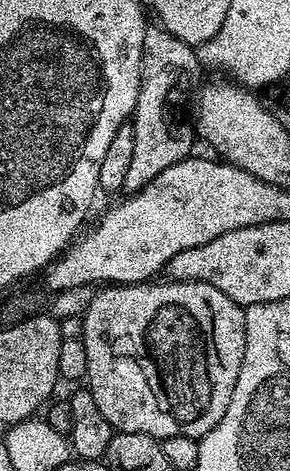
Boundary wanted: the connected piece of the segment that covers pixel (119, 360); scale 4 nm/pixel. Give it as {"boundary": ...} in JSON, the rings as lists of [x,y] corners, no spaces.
{"boundary":[[[174,281],[169,285],[153,285],[154,283],[140,284],[114,284],[94,292],[89,306],[84,309],[85,342],[87,353],[87,388],[95,399],[99,411],[103,411],[103,419],[111,423],[114,430],[119,433],[146,433],[158,439],[173,436],[189,436],[200,439],[209,433],[223,419],[227,407],[231,403],[231,391],[235,391],[235,383],[239,379],[239,367],[243,363],[245,354],[245,309],[236,305],[223,291],[215,291],[207,283],[198,281]]]}

